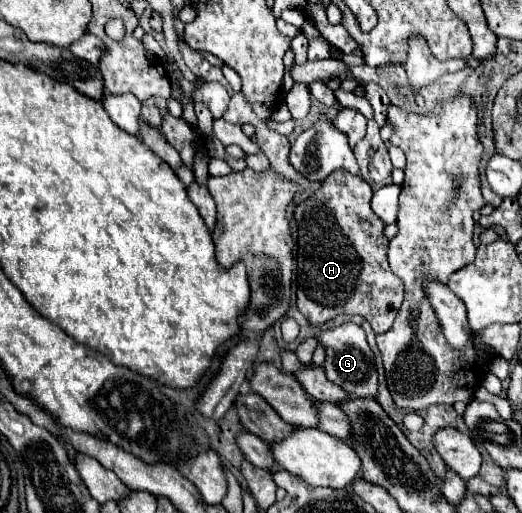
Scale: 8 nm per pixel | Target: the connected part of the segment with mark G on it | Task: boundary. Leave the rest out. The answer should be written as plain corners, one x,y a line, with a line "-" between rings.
342,323
338,327
332,329
324,329
316,335
316,341
326,349
326,361
324,361
324,373
326,377
336,383
338,387
342,387
346,393
350,393
352,397
376,397
376,389
378,389
378,373
376,373
376,365
374,365
374,357
372,351
366,343
366,335
364,329
356,323

